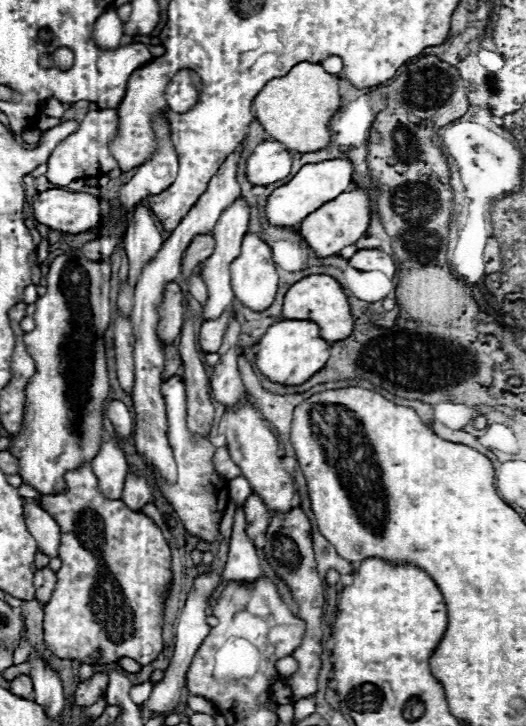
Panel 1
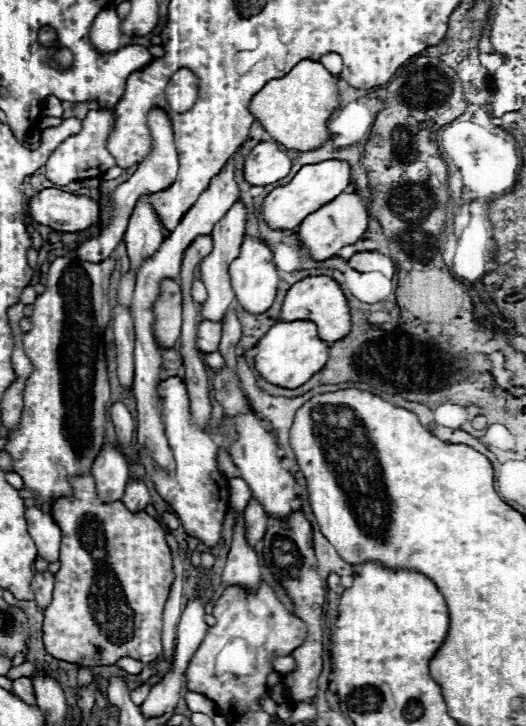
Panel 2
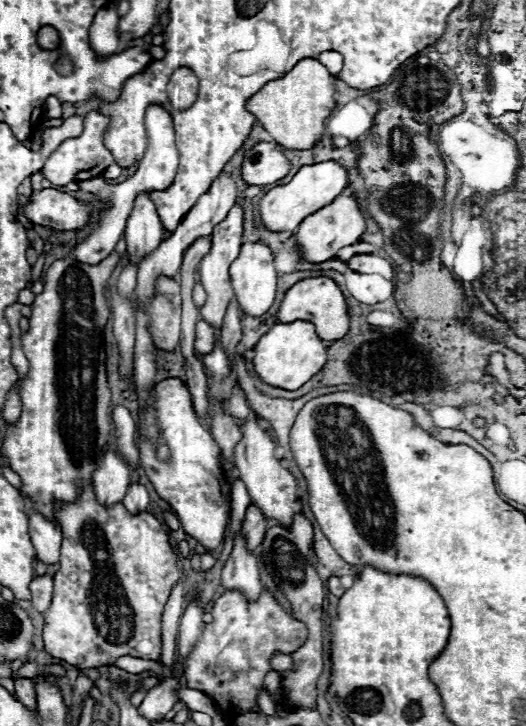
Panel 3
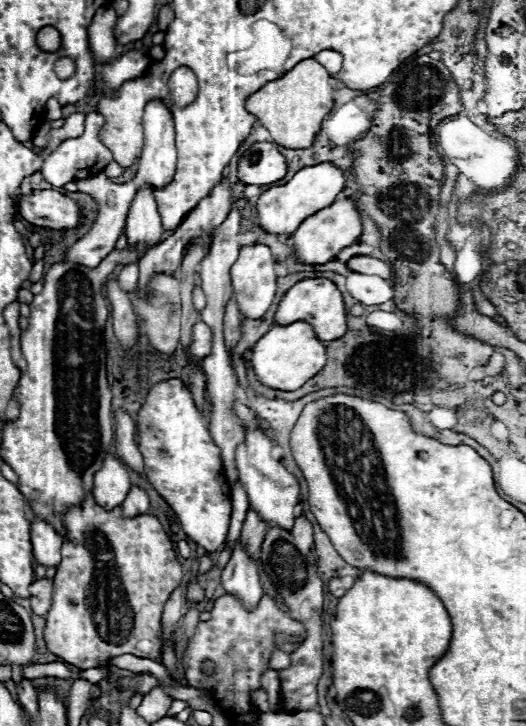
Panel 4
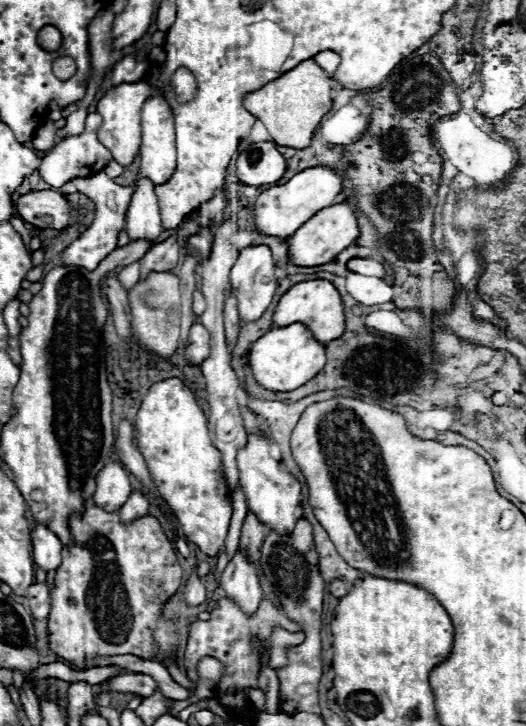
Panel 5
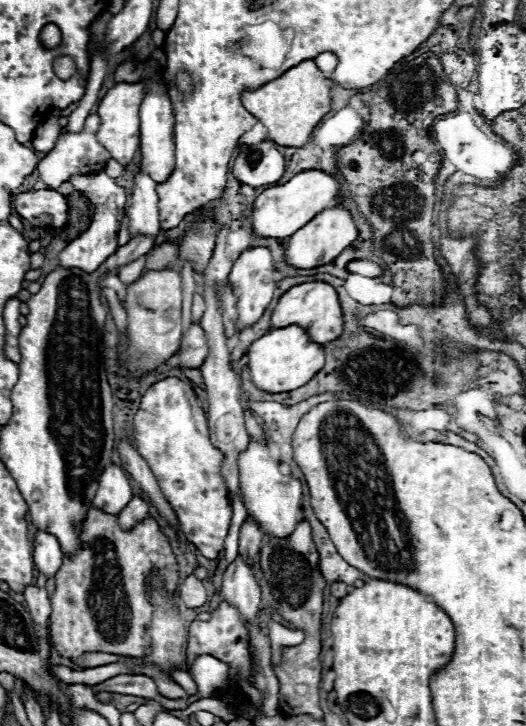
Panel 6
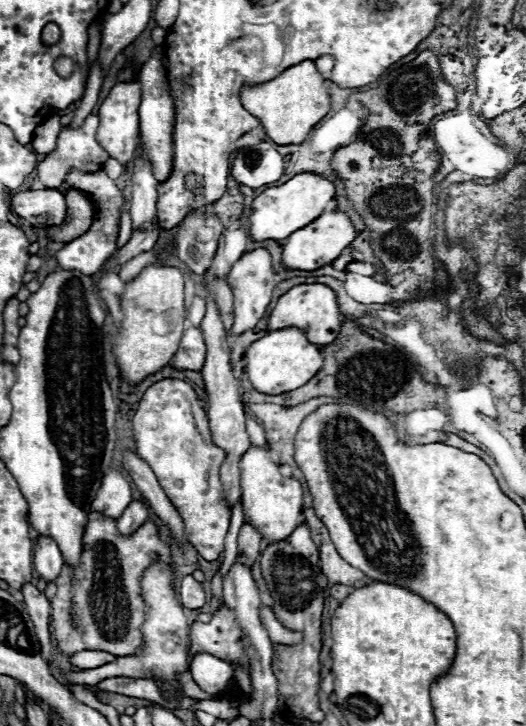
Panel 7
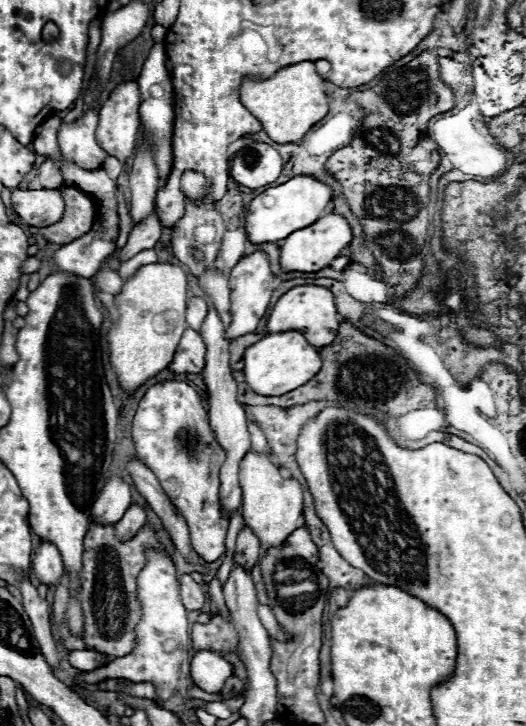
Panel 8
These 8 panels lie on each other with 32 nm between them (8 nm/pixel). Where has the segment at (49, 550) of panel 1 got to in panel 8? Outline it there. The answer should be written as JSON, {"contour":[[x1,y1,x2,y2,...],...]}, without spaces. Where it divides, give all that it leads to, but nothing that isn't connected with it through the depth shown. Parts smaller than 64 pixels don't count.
{"contour":[[40,542,32,558,32,574,48,588,58,586,64,574,64,566,62,566,62,556,54,544]]}

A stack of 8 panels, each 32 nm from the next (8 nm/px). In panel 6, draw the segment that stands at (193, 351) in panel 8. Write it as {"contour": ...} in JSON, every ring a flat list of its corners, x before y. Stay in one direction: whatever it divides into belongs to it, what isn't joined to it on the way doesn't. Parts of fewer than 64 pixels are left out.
{"contour":[[190,326,178,350,178,366,180,368,200,368,206,356,208,356,208,344,206,344,204,330,200,326]]}

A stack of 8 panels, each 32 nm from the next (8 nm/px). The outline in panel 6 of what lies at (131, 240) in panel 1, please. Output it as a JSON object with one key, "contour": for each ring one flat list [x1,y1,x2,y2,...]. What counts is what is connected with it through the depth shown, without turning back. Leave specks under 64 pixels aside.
{"contour":[[138,168,134,174,134,188,130,198,130,208,126,210,130,216,130,234,158,234,160,220,158,220,158,194,156,182]]}

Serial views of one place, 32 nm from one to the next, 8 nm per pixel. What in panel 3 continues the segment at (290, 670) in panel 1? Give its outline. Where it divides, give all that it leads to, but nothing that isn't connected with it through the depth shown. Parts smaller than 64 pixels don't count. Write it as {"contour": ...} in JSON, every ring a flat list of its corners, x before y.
{"contour":[[274,654,272,658,272,668,282,672,282,670,290,670,292,668,292,658,288,654]]}

